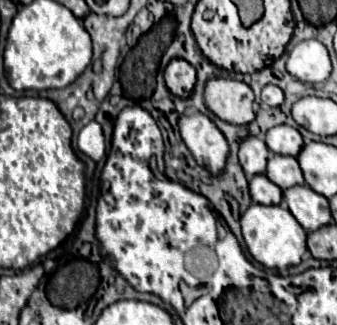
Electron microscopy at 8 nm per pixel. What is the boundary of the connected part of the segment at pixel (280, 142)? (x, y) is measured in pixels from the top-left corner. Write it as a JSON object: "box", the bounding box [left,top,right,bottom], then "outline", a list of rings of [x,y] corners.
{"box":[266,125,302,157],"outline":[[[278,125],[266,133],[266,145],[276,155],[296,157],[302,151],[302,135],[290,125]]]}

